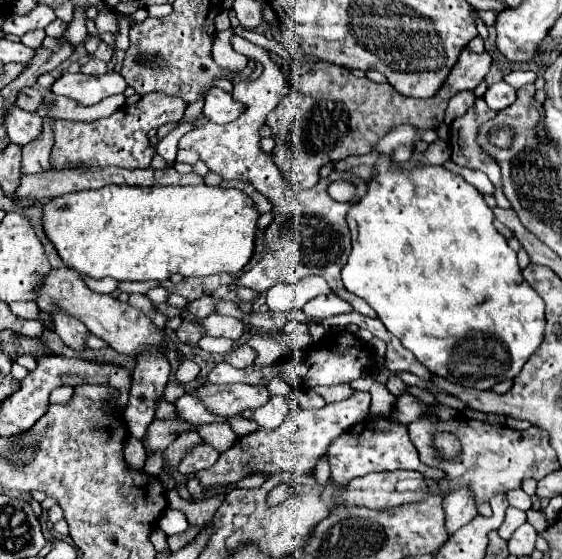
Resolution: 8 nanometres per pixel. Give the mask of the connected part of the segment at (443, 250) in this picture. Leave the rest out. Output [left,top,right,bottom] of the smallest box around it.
[342,155,544,389]

